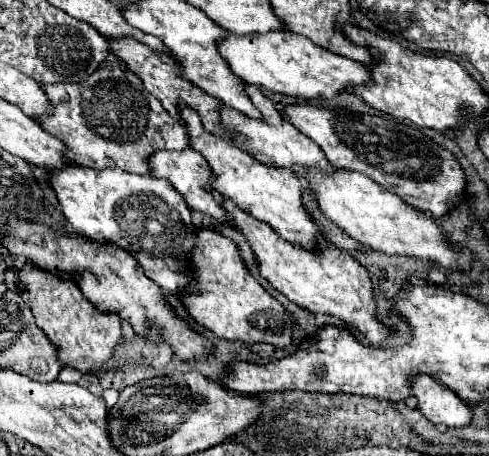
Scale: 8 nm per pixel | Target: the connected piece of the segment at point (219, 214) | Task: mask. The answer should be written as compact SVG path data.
M187 148L187 150L179 150L179 152L175 152L175 150L173 152L167 152L167 150L155 152L151 156L151 168L153 168L153 176L169 180L185 196L187 204L193 210L199 210L199 212L211 216L217 222L233 222L233 218L225 212L225 208L221 208L221 204L213 198L211 178L215 178L215 174L211 174L211 168L207 166L207 160L197 150Z

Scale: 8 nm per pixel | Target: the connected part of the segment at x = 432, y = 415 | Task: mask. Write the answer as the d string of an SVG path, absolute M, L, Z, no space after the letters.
M419 374L413 380L413 396L417 398L417 408L423 412L423 416L427 420L431 420L433 424L445 424L447 428L463 428L471 422L471 408L467 402L463 402L449 386L443 386L439 382L435 382L431 376L427 374Z

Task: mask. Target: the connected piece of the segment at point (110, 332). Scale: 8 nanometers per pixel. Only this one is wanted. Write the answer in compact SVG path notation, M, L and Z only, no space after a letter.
M25 264L23 270L13 268L5 274L5 286L11 292L17 292L31 308L37 326L55 344L59 362L83 374L91 374L101 370L101 366L113 358L115 346L123 336L121 320L117 314L103 314L95 310L95 306L81 294L75 282L49 274L35 264Z

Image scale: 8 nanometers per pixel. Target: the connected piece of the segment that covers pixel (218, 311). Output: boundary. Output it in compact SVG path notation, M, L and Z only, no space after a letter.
M203 228L199 232L197 246L191 252L191 266L193 266L193 276L195 282L191 284L191 290L181 296L187 312L205 328L215 332L219 338L225 340L241 340L245 344L255 344L255 342L267 342L273 344L275 348L289 348L293 342L293 320L289 318L289 312L281 302L277 302L245 268L245 262L241 258L241 252L237 244L231 238L225 238L209 228Z

